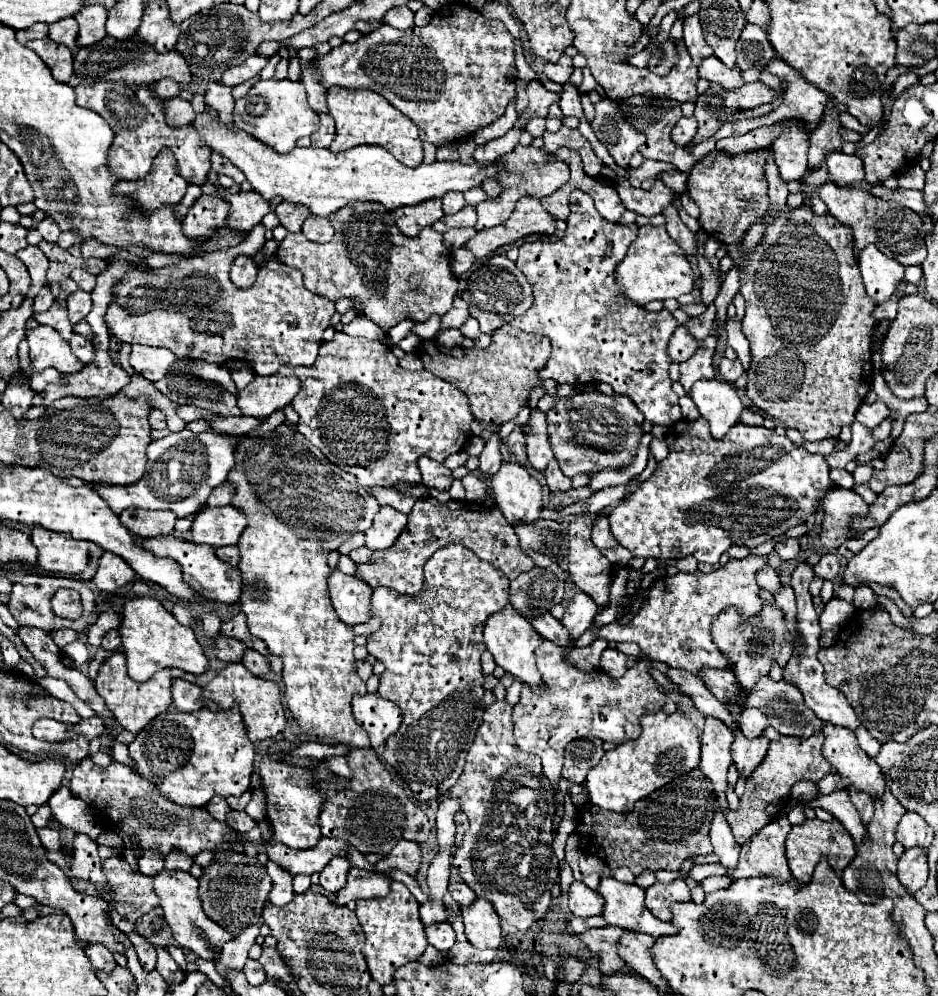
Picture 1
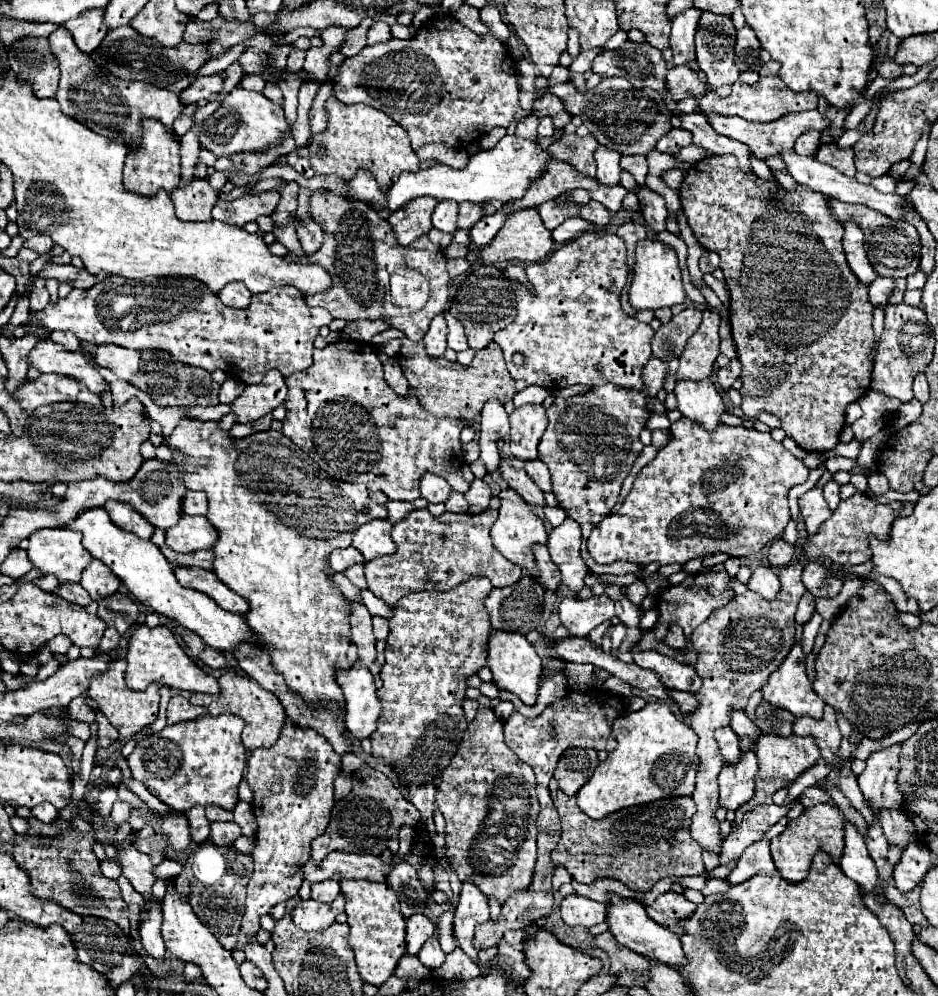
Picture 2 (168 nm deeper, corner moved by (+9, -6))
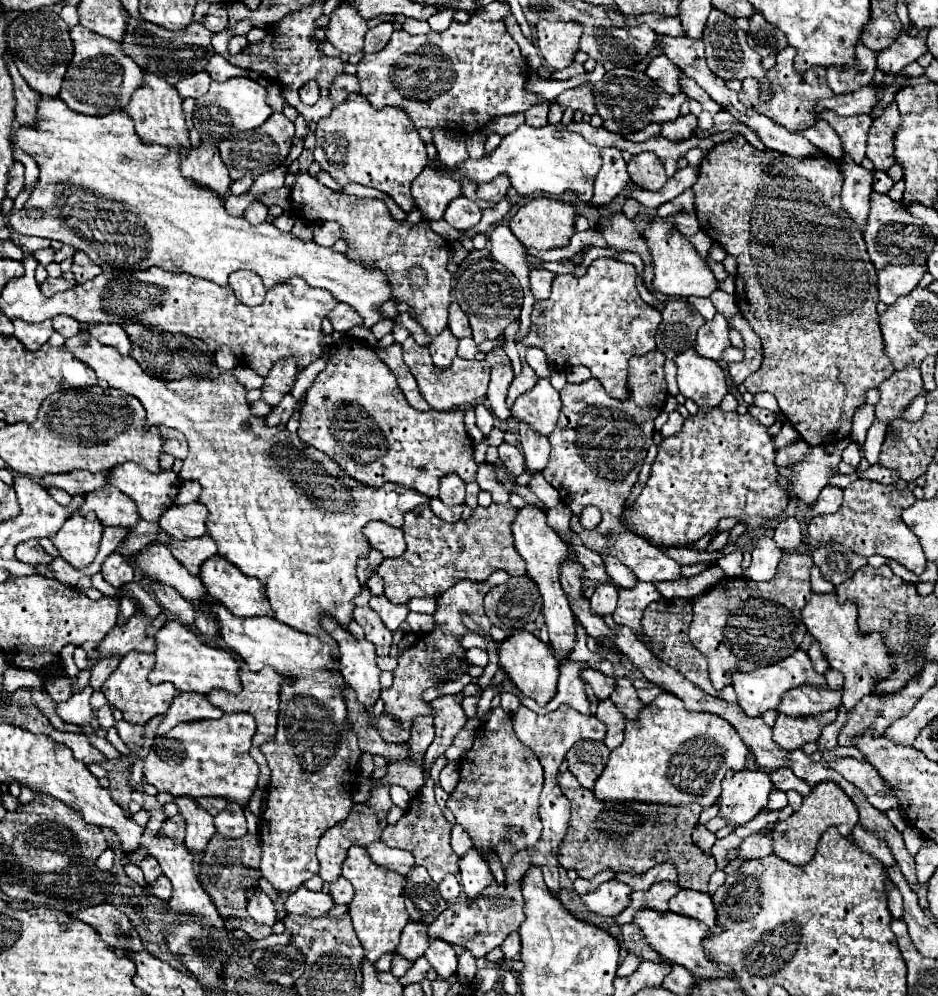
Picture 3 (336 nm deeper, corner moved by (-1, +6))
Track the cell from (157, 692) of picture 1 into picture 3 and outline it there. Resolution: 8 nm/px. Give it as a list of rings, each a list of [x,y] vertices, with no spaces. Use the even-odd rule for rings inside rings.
[[[130,651],[128,655],[122,657],[120,665],[116,667],[116,671],[104,681],[102,685],[102,693],[106,695],[108,703],[112,707],[116,707],[118,711],[122,711],[124,721],[128,723],[138,723],[138,725],[146,725],[152,717],[156,715],[164,715],[176,695],[176,689],[172,687],[172,683],[162,683],[162,685],[152,685],[148,681],[148,673],[154,667],[154,655],[152,653],[138,653],[138,651]]]

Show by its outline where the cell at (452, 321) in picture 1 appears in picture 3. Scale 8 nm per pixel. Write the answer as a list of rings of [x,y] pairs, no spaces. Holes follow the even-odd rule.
[[[444,329],[438,337],[432,339],[428,349],[436,369],[448,369],[452,365],[452,359],[456,357],[456,347],[458,347],[458,339],[448,329]]]

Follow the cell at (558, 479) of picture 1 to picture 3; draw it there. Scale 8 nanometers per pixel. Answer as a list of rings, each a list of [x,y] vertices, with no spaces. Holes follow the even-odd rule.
[[[520,423],[520,447],[526,459],[526,465],[530,471],[542,471],[548,465],[550,459],[550,443],[546,435],[536,435],[532,427],[526,423]]]

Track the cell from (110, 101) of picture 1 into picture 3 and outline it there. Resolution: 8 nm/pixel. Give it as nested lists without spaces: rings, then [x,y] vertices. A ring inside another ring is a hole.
[[[82,25],[72,27],[70,37],[74,43],[74,57],[66,69],[58,97],[72,111],[84,115],[108,115],[112,111],[120,111],[130,101],[136,87],[140,87],[142,69],[128,59],[128,55],[124,55],[120,43],[114,39],[92,33]]]

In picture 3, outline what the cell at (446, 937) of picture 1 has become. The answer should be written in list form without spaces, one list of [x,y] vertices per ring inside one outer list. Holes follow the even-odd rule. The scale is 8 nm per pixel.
[[[436,939],[436,943],[432,943],[428,947],[428,951],[424,953],[424,957],[428,959],[428,963],[432,965],[432,969],[438,973],[440,979],[448,979],[450,975],[456,973],[458,967],[458,959],[454,955],[454,947]]]

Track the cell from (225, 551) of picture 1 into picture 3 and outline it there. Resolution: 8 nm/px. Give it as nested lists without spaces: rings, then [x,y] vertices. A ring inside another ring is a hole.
[[[160,531],[158,537],[156,537],[156,543],[166,545],[172,551],[174,559],[180,561],[188,569],[190,575],[198,575],[200,573],[200,565],[206,559],[210,559],[210,557],[214,557],[218,553],[216,551],[216,543],[214,543],[214,539],[208,533],[204,533],[202,537],[196,537],[196,539],[178,541],[178,539],[166,535],[164,531]]]

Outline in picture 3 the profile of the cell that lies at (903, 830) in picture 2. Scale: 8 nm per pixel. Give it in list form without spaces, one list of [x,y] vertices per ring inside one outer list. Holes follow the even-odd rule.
[[[844,757],[844,759],[830,761],[830,763],[822,761],[822,765],[838,771],[846,781],[856,785],[868,797],[872,807],[876,807],[878,811],[888,811],[892,807],[898,807],[892,791],[886,787],[882,777],[868,763],[862,763],[852,757]]]

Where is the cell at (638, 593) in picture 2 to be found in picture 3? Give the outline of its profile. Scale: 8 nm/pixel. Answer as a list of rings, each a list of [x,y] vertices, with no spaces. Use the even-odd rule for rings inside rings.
[[[602,553],[600,557],[602,557],[602,563],[606,567],[608,577],[614,581],[614,585],[618,589],[634,589],[636,587],[638,579],[636,579],[636,575],[628,567],[624,567],[616,557],[610,557],[606,553]]]

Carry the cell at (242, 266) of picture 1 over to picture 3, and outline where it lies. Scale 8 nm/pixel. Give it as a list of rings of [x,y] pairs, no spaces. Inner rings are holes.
[[[236,271],[230,275],[230,287],[234,289],[236,297],[244,305],[260,305],[266,297],[266,287],[260,275],[252,271]]]

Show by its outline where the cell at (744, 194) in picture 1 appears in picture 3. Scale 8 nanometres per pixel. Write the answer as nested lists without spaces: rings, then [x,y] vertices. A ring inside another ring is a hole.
[[[732,135],[730,141],[724,141],[720,145],[714,145],[708,155],[700,163],[700,175],[698,181],[694,183],[694,193],[696,193],[696,217],[700,221],[702,231],[716,241],[728,255],[736,257],[738,261],[738,273],[736,273],[736,303],[740,307],[740,313],[744,319],[748,319],[750,327],[754,333],[762,339],[764,347],[764,361],[762,367],[752,373],[746,381],[744,387],[746,391],[760,393],[768,391],[776,397],[780,411],[788,417],[790,425],[800,433],[800,437],[808,445],[832,445],[850,435],[852,429],[852,415],[854,411],[866,403],[866,391],[878,389],[878,385],[888,379],[896,369],[892,367],[888,355],[884,353],[884,341],[882,341],[882,331],[878,327],[878,287],[876,287],[876,269],[868,257],[866,243],[862,239],[862,231],[856,231],[856,225],[848,215],[844,215],[844,209],[840,207],[840,191],[842,191],[842,171],[838,163],[830,163],[826,155],[816,155],[816,159],[792,159],[788,155],[780,155],[776,151],[758,151],[742,135]]]

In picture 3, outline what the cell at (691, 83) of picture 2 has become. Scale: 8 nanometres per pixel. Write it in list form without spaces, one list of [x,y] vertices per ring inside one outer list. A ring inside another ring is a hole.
[[[666,55],[654,57],[644,73],[648,73],[648,77],[650,77],[658,87],[662,87],[666,93],[670,93],[670,95],[680,93],[678,79],[680,79],[682,71],[680,71],[670,59],[666,59]]]

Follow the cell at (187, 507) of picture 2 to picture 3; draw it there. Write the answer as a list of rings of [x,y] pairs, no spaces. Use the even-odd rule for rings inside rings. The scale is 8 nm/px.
[[[182,481],[180,487],[178,487],[178,493],[176,493],[176,503],[192,503],[192,501],[198,501],[200,497],[200,483],[196,481]]]

